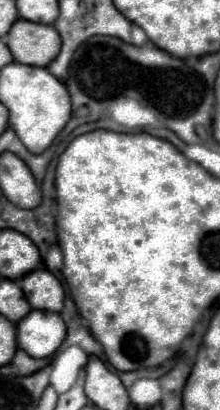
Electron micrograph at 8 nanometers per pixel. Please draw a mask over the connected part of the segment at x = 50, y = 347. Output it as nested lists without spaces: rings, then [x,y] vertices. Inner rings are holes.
[[[31,311],[17,325],[17,345],[27,355],[45,359],[51,357],[63,343],[67,327],[59,313],[53,311]]]

